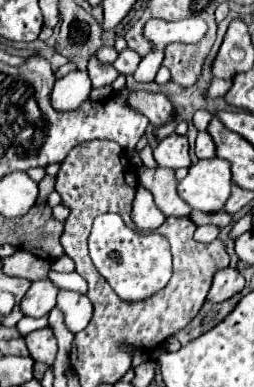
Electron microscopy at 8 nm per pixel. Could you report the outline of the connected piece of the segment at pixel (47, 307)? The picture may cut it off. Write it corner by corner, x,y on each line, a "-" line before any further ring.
51,280
33,282
25,298
21,300
21,310
25,316
33,316
33,318
45,316
47,312
53,310
55,298
57,298
57,286

